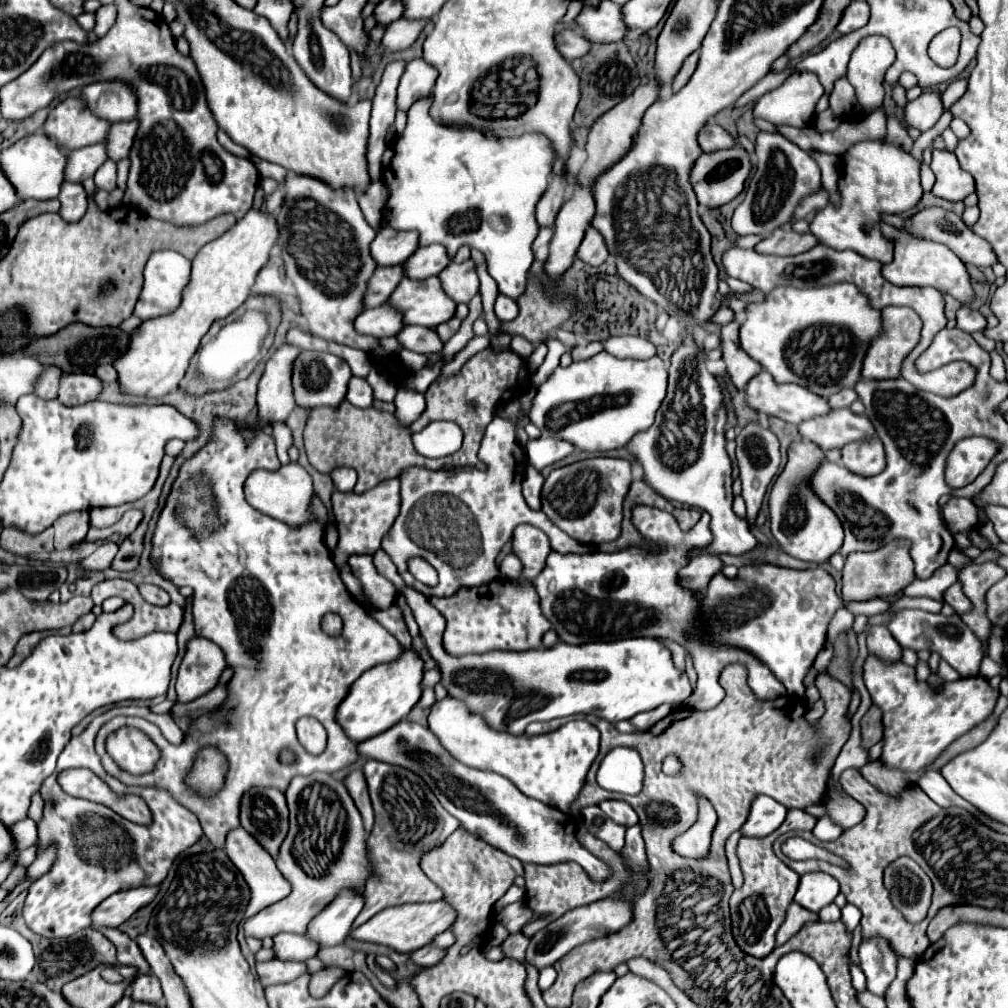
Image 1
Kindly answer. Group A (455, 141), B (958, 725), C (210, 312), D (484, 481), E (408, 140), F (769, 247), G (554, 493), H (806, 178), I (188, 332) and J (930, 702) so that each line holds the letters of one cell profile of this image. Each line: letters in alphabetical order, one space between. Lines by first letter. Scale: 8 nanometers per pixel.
A E
B J
C I
D
F
G
H

